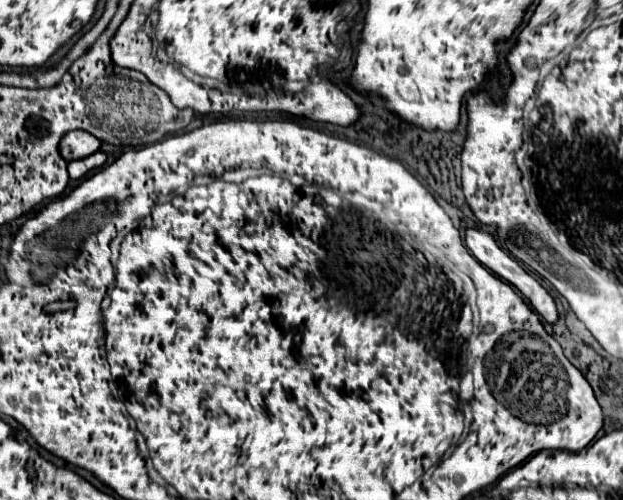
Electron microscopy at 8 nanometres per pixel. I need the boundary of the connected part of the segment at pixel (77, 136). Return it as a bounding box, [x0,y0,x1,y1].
[59,131,101,161]

